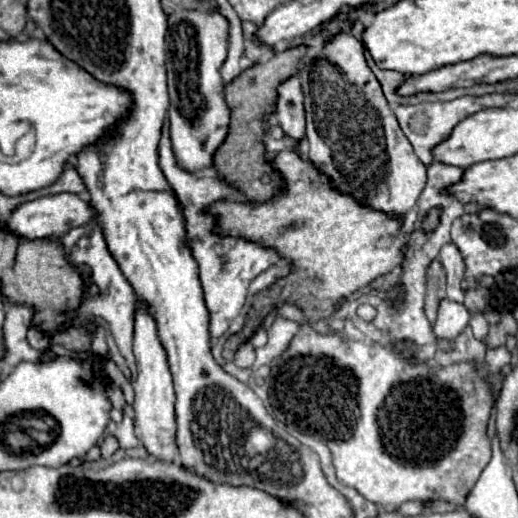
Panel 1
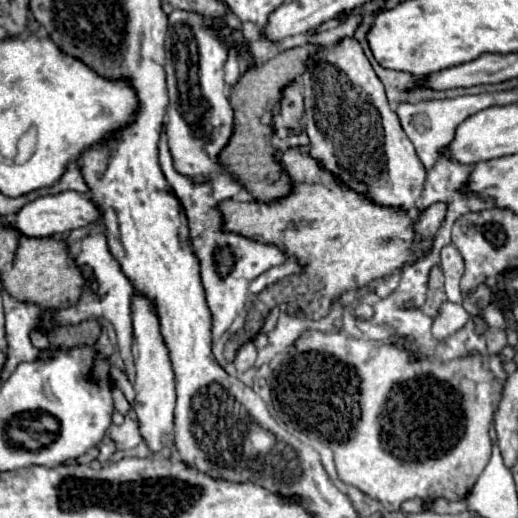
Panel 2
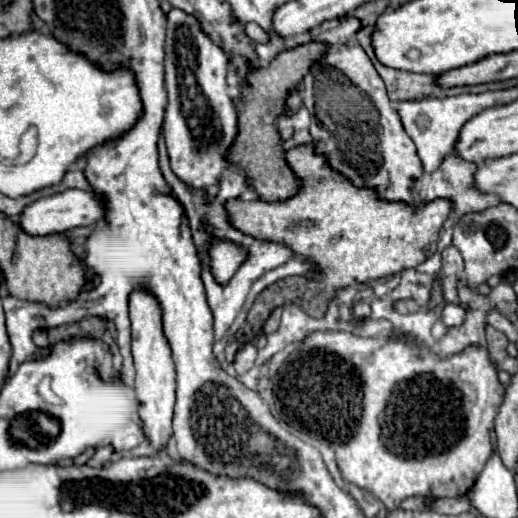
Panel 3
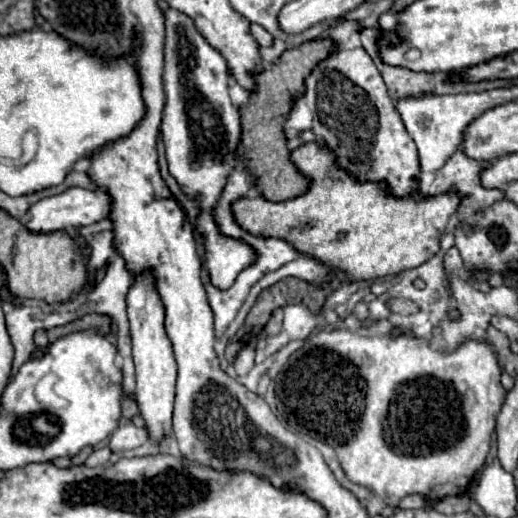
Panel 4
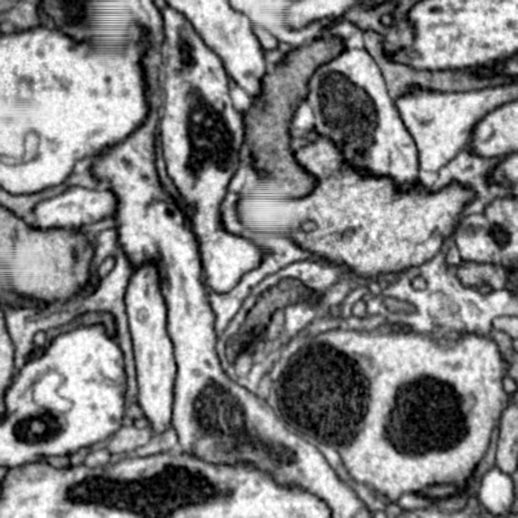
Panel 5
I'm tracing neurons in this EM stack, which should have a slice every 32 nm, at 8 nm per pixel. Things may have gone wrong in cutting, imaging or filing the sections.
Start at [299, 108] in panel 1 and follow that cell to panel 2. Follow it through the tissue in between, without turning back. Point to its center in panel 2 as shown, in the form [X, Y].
[293, 100]

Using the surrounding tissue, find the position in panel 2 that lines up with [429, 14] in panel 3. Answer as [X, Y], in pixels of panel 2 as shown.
[429, 14]

